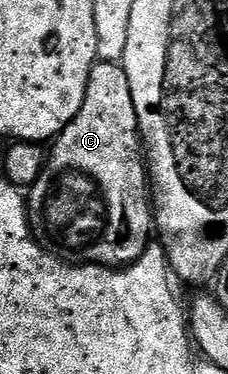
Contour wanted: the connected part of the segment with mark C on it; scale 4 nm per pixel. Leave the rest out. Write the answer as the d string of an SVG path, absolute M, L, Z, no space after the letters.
M101 60L95 62L92 72L88 76L88 88L84 92L84 104L80 104L80 112L76 112L76 116L62 129L62 133L53 139L48 150L46 166L40 172L37 180L34 181L33 186L29 187L28 213L33 237L37 238L39 243L61 252L67 259L78 264L108 266L111 268L130 266L137 258L141 258L144 251L151 246L150 230L152 234L156 226L156 218L152 213L152 198L148 193L148 166L144 161L144 143L138 128L136 104L132 100L132 84L128 84L126 69L122 67L121 62L103 62Z

